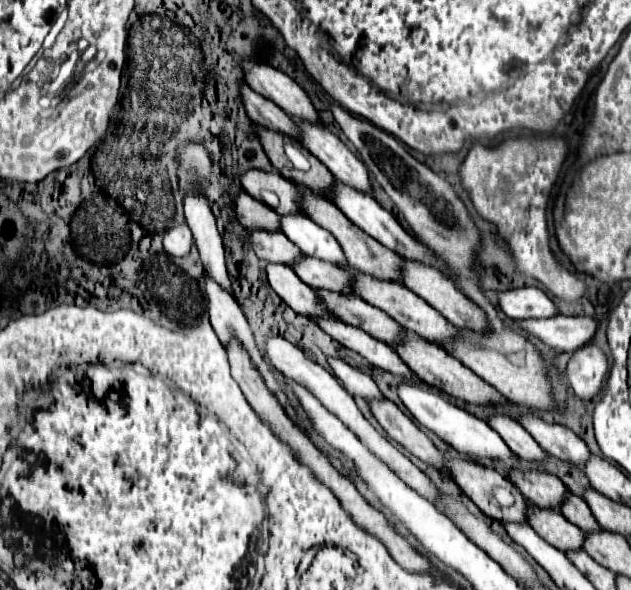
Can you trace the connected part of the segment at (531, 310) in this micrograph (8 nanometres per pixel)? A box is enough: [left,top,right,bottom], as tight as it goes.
[498,287,558,319]

